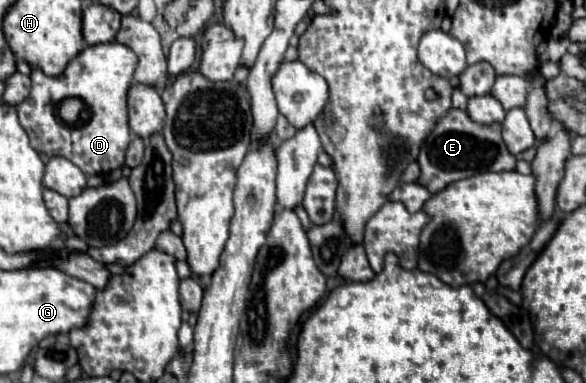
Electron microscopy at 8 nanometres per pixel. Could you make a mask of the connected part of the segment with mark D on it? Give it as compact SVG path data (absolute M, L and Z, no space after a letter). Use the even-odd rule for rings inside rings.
M113 40L81 50L67 64L61 76L47 76L39 68L33 68L31 94L17 106L19 122L29 134L31 146L47 156L69 158L87 176L107 174L121 168L125 162L127 144L131 142L131 130L127 126L127 90L133 82L135 64L137 56L133 54L133 50ZM65 98L81 98L89 106L91 116L83 124L83 128L71 128L63 122L59 126L59 122L55 120L53 110Z

